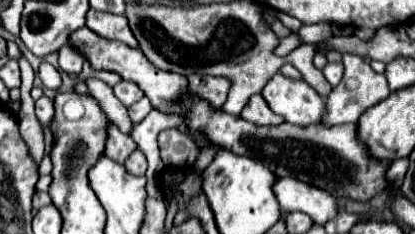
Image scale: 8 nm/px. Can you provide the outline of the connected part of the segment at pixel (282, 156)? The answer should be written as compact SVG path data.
M87 26L75 30L69 42L85 54L93 68L111 70L117 72L123 80L135 82L145 92L155 110L163 114L183 114L185 126L189 130L205 134L211 144L231 150L237 156L247 156L255 162L261 162L279 178L291 176L321 190L327 190L335 198L351 198L361 204L369 202L371 198L379 196L383 190L389 188L385 174L391 162L381 162L367 152L367 144L363 144L357 136L357 124L341 124L335 128L323 128L323 124L295 126L289 122L271 128L257 126L243 120L241 116L231 116L219 108L213 108L211 104L207 104L207 100L201 100L195 94L189 94L185 76L151 66L151 62L147 62L139 48L129 48L123 42L101 38Z

